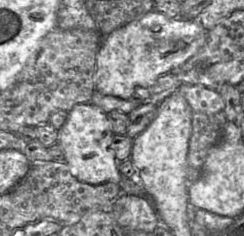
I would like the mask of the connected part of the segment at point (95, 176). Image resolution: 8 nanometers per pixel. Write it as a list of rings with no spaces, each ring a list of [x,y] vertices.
[[[92,103],[77,104],[68,112],[65,123],[58,129],[57,142],[64,151],[65,163],[77,180],[90,185],[120,182],[119,162],[111,147],[113,135],[106,113]]]

